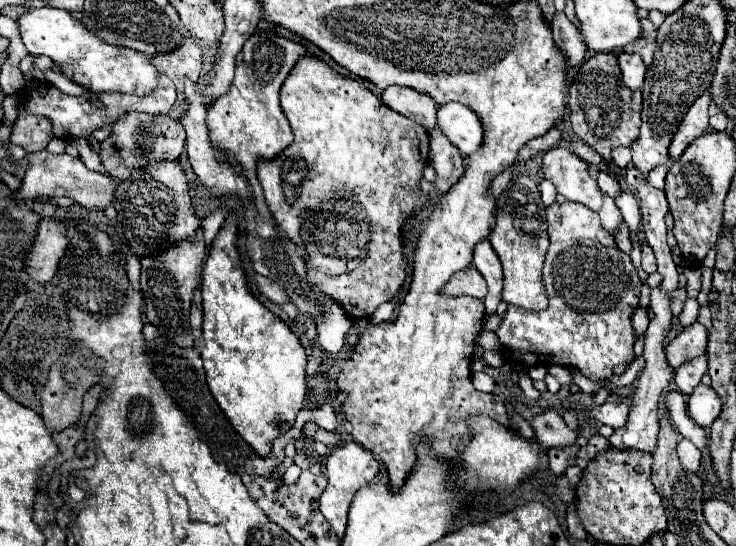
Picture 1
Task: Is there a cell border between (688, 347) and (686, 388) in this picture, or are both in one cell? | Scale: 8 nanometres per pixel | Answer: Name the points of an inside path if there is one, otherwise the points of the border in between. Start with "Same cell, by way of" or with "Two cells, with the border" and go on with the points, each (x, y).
Two cells, with the border (675, 370), (679, 368), (679, 366), (682, 366), (683, 364), (689, 362), (689, 360), (694, 360), (699, 356), (705, 355)

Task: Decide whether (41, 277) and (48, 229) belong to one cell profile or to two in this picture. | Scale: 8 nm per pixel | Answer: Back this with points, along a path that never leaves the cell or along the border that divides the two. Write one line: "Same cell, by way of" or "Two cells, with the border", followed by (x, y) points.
Same cell, by way of (49, 253)

